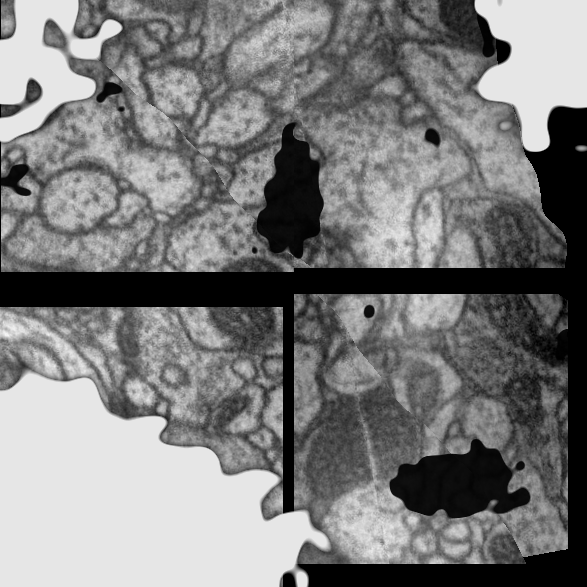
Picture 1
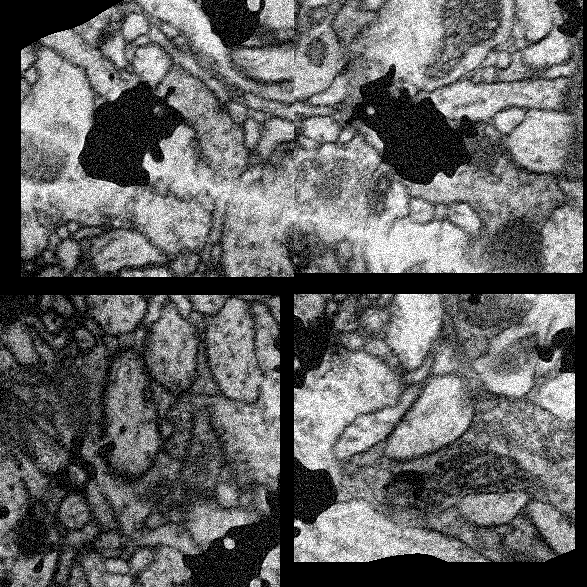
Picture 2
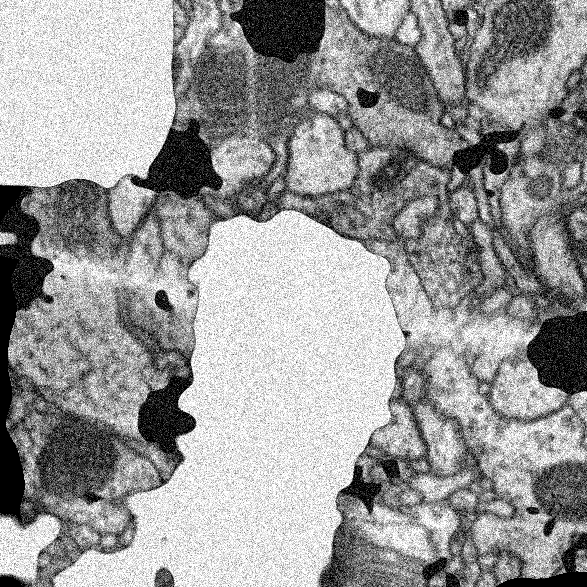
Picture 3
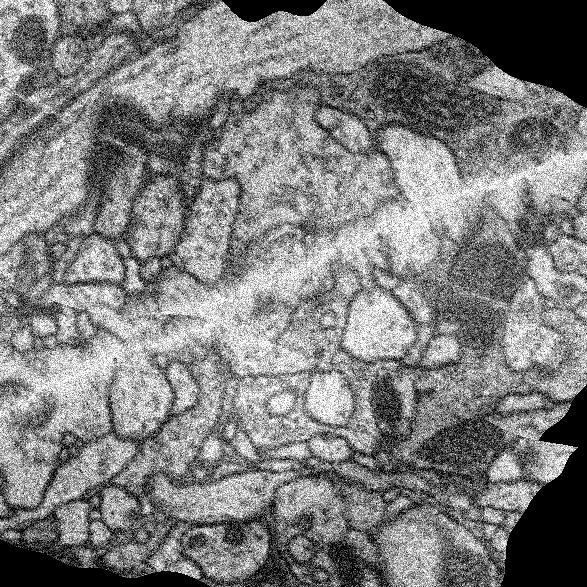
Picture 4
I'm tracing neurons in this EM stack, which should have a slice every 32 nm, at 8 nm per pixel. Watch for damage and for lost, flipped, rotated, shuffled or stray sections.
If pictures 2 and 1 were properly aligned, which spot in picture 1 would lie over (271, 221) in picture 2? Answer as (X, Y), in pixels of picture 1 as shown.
(210, 262)

